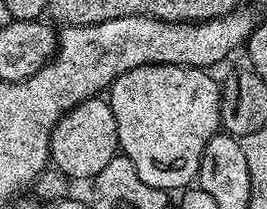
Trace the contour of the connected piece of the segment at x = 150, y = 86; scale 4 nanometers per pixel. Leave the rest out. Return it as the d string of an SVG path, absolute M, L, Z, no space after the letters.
M148 64L127 70L127 74L117 76L109 85L107 99L115 114L120 151L133 163L135 170L139 170L139 178L143 178L147 186L185 190L196 181L203 150L207 150L207 142L211 142L221 128L221 84L209 75L204 68Z

